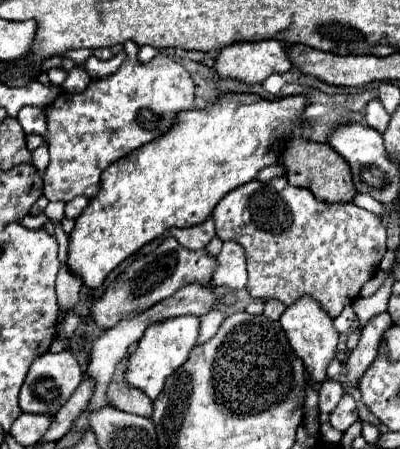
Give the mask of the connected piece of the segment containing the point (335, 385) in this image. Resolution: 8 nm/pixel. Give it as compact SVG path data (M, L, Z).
M325 380L321 384L321 390L319 390L319 410L331 414L335 410L335 406L339 404L343 394L345 394L345 390L343 390L343 386L339 382Z

